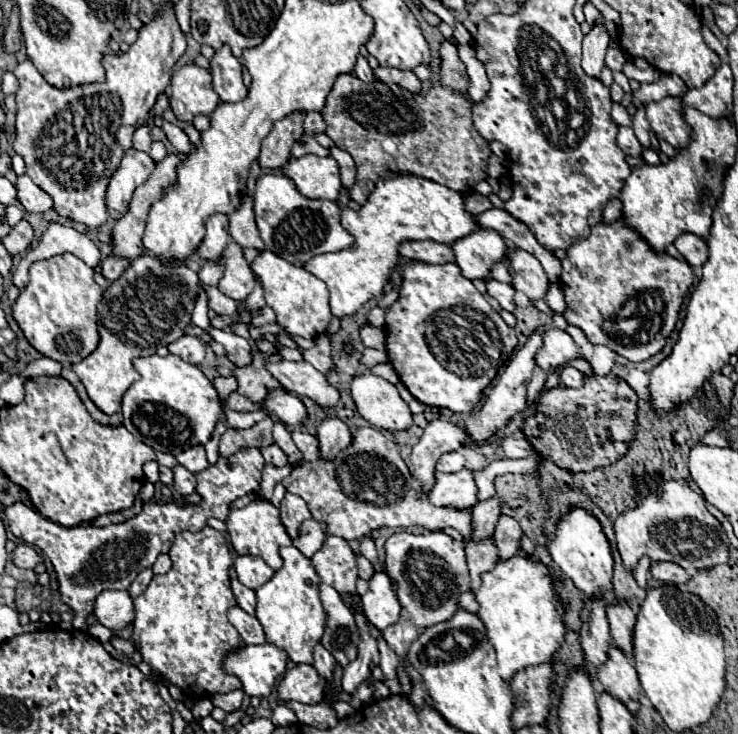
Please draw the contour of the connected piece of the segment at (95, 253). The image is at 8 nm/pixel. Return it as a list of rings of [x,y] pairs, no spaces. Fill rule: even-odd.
[[[49,224],[49,228],[43,232],[43,236],[31,246],[31,250],[19,262],[19,266],[13,274],[13,284],[19,290],[25,290],[27,280],[29,280],[27,272],[33,262],[53,258],[53,256],[59,256],[65,252],[77,256],[79,260],[83,260],[91,268],[95,268],[101,258],[97,246],[83,232],[77,232],[77,230],[61,226],[61,224]]]

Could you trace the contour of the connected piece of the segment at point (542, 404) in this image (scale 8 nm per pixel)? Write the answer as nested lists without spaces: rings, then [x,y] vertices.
[[[587,374],[583,378],[581,388],[565,388],[557,386],[551,390],[545,390],[535,404],[535,412],[523,420],[523,434],[533,450],[535,456],[539,456],[545,462],[555,464],[561,470],[569,472],[591,472],[597,468],[605,468],[609,464],[619,462],[631,448],[635,434],[637,434],[637,410],[639,410],[639,396],[637,392],[619,376],[607,374],[607,376],[595,376]]]

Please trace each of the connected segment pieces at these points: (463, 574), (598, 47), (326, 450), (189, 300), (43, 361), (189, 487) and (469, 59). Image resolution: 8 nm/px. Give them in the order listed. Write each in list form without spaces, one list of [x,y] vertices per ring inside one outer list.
[[[399,532],[387,538],[385,550],[387,550],[387,556],[385,556],[387,574],[397,582],[401,618],[397,624],[383,631],[368,622],[369,633],[376,639],[385,638],[389,648],[395,650],[399,660],[405,662],[413,682],[421,682],[421,678],[417,678],[417,672],[409,666],[407,652],[411,642],[415,642],[425,628],[445,622],[457,612],[459,594],[469,590],[469,570],[465,562],[465,548],[463,548],[463,542],[457,542],[443,532],[429,532],[429,534]]]
[[[593,26],[593,30],[583,38],[583,70],[591,78],[599,78],[605,68],[605,52],[609,48],[609,34],[605,26]]]
[[[327,418],[317,428],[317,440],[319,440],[319,454],[323,460],[335,458],[345,446],[351,442],[351,430],[345,422],[337,418]]]
[[[153,254],[135,258],[129,264],[129,268],[123,272],[123,276],[103,292],[103,300],[97,306],[97,312],[99,312],[97,326],[99,326],[99,338],[101,338],[99,346],[85,360],[81,360],[79,364],[73,364],[73,372],[85,384],[87,394],[97,404],[97,408],[101,408],[105,414],[115,414],[121,410],[121,396],[139,378],[131,360],[137,356],[151,356],[155,354],[157,346],[167,346],[177,338],[181,338],[185,334],[185,328],[191,326],[191,314],[199,292],[201,292],[201,284],[195,270],[191,270],[185,262],[177,262],[177,260],[161,262]]]
[[[39,358],[39,360],[33,360],[33,362],[29,362],[21,372],[19,372],[19,376],[21,378],[33,378],[33,376],[41,376],[41,374],[45,374],[45,376],[59,376],[61,374],[61,364],[59,362],[55,362],[55,360],[51,360],[51,358]]]
[[[177,464],[177,466],[173,468],[173,474],[175,474],[175,484],[173,484],[173,488],[175,488],[181,496],[187,496],[187,494],[193,494],[193,492],[195,492],[195,476],[193,476],[189,470],[185,470],[185,466]]]
[[[459,46],[459,56],[465,62],[467,74],[469,74],[467,96],[473,104],[479,104],[487,98],[487,92],[489,92],[489,80],[485,74],[485,68],[481,66],[481,62],[477,62],[471,46]]]

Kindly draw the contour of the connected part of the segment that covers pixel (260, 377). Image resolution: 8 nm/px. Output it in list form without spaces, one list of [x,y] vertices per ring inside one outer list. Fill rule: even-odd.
[[[257,352],[253,358],[253,364],[243,366],[243,368],[235,368],[233,376],[237,378],[237,392],[245,398],[249,398],[253,404],[263,402],[267,388],[281,388],[281,384],[265,370],[265,366],[261,366],[261,358],[273,358],[279,360],[281,356],[269,356],[263,352]]]

